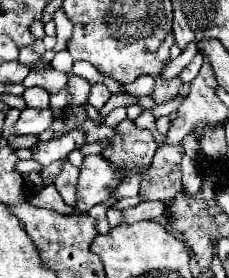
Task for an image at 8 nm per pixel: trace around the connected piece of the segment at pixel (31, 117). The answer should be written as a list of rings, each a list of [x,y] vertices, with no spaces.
[[[26,109],[22,111],[18,123],[16,123],[16,135],[28,135],[28,133],[42,133],[46,131],[54,121],[54,115],[50,109]]]

